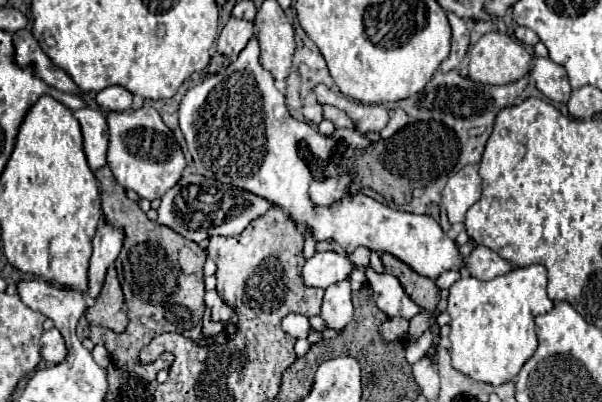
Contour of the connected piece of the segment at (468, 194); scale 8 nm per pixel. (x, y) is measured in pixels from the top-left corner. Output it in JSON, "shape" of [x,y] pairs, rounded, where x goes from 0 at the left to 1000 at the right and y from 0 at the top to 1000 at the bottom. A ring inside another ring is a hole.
{"shape":[[[774,410],[744,445],[734,480],[734,510],[741,515],[751,560],[767,555],[777,515],[797,495],[797,460],[801,445],[794,435],[794,410]]]}

